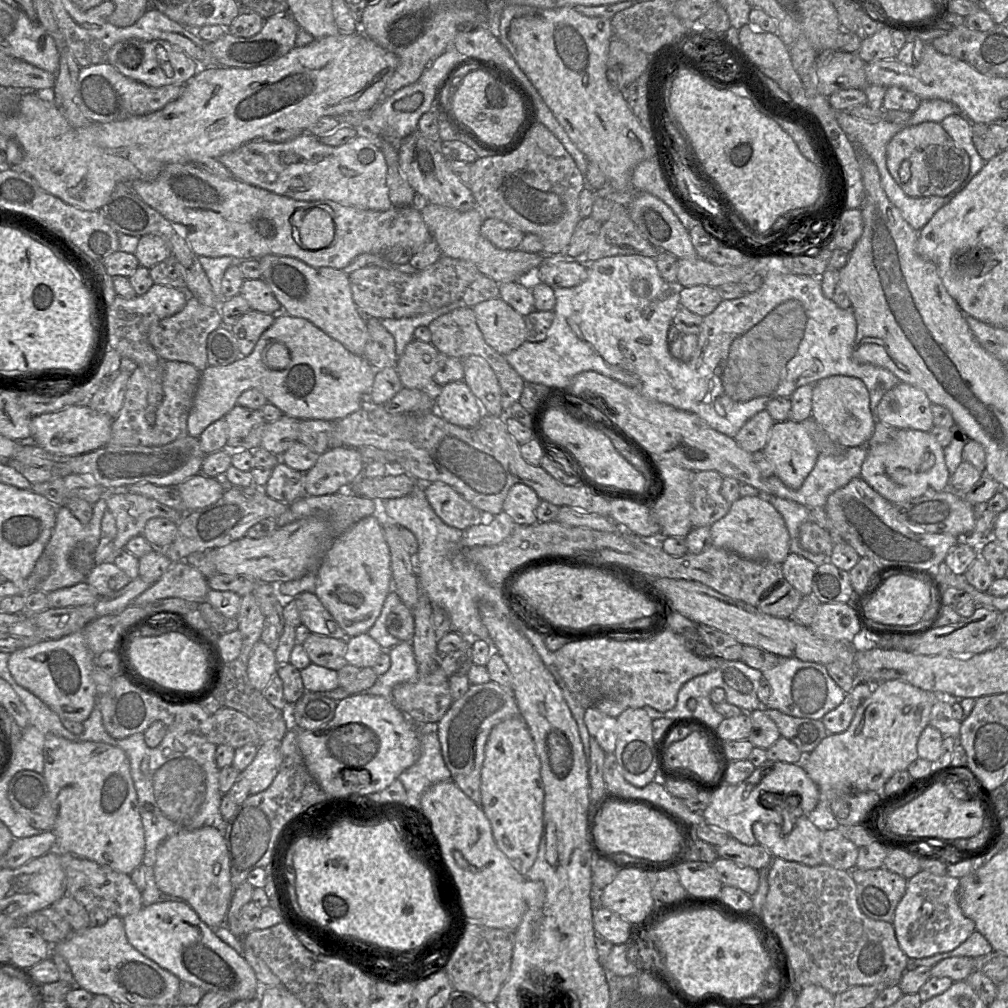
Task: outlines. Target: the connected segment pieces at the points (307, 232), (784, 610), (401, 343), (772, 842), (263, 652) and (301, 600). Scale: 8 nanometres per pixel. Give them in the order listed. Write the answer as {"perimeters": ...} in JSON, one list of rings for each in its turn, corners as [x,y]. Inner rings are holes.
{"perimeters":[[[[319,208],[302,211],[304,215],[298,229],[304,247],[308,250],[319,250],[329,246],[335,235],[331,216]]],[[[782,580],[764,593],[757,608],[767,615],[789,619],[803,598],[798,590]]],[[[460,300],[459,303],[452,303],[417,316],[401,319],[384,319],[381,320],[381,324],[393,336],[396,353],[399,357],[403,354],[406,346],[414,339],[414,331],[416,328],[421,326],[429,327],[434,320],[461,305],[462,302]]],[[[801,817],[789,833],[785,833],[776,823],[756,822],[752,831],[758,844],[765,847],[774,858],[798,862],[807,866],[823,864],[821,855],[822,833],[808,817]]],[[[261,640],[252,648],[247,665],[247,675],[251,685],[258,691],[264,691],[272,677],[277,674],[279,664],[275,651]]],[[[303,592],[294,599],[300,612],[301,621],[311,633],[336,639],[348,638],[315,592]]]]}

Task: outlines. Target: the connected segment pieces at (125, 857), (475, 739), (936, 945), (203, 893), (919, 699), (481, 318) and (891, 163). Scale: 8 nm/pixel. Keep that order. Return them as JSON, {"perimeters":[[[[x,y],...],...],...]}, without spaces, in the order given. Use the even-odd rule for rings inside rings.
{"perimeters":[[[[47,734],[43,748],[44,771],[42,773],[55,811],[52,830],[57,839],[57,850],[72,853],[80,858],[94,861],[112,870],[130,875],[142,864],[145,838],[138,798],[130,773],[126,753],[119,747],[93,741],[70,741]]],[[[490,680],[485,684],[470,685],[468,691],[452,703],[435,725],[442,756],[452,780],[476,804],[481,803],[481,769],[489,734],[495,725],[515,716],[520,716],[520,713],[511,691]]],[[[926,870],[907,879],[906,892],[896,907],[892,924],[897,941],[909,958],[927,958],[950,952],[976,930],[974,921],[964,915],[959,905],[959,879]]],[[[203,826],[170,836],[159,845],[153,870],[155,882],[163,897],[186,902],[212,929],[225,924],[233,886],[228,850],[219,830]]],[[[889,680],[874,685],[869,698],[861,703],[849,727],[841,733],[828,734],[801,762],[803,769],[820,791],[820,810],[826,810],[838,795],[850,792],[882,791],[885,783],[898,771],[907,770],[918,758],[917,742],[929,725],[933,704],[939,695],[925,691],[901,680]]],[[[502,298],[489,299],[472,308],[486,343],[498,353],[506,355],[527,340],[524,316]]],[[[923,122],[903,128],[889,141],[886,147],[886,164],[895,182],[909,197],[944,197],[967,178],[970,158],[940,123]]]]}

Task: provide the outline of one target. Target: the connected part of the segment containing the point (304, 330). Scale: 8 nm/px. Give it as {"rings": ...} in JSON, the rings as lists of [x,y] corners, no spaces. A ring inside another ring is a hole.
{"rings":[[[282,311],[275,315],[274,322],[263,332],[249,355],[242,356],[228,365],[208,365],[201,372],[187,420],[187,432],[188,435],[198,438],[210,424],[224,418],[237,404],[237,399],[242,392],[253,388],[259,390],[266,397],[268,403],[279,408],[283,415],[298,420],[337,421],[358,410],[367,400],[375,374],[376,370],[363,355],[350,352],[309,320],[291,316]],[[277,342],[284,344],[290,352],[290,362],[282,370],[273,370],[264,363],[265,348]]]}

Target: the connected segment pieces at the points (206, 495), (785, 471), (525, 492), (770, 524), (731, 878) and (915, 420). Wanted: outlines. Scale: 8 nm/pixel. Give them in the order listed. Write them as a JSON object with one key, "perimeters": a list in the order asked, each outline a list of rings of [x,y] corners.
{"perimeters":[[[[198,473],[177,485],[187,511],[194,511],[217,502],[227,485],[222,478]]],[[[775,422],[762,450],[787,487],[799,489],[814,468],[819,452],[802,423]]],[[[518,483],[509,489],[503,502],[502,511],[510,517],[515,525],[532,525],[538,522],[535,510],[540,501],[532,488]]],[[[764,496],[740,497],[728,513],[710,526],[712,545],[734,552],[747,560],[782,564],[790,554],[790,535],[782,515]]],[[[720,857],[712,865],[723,885],[739,888],[750,896],[757,891],[761,874],[758,870]]],[[[904,382],[885,392],[877,406],[877,420],[898,429],[925,432],[935,426],[932,402],[926,393]]]]}

